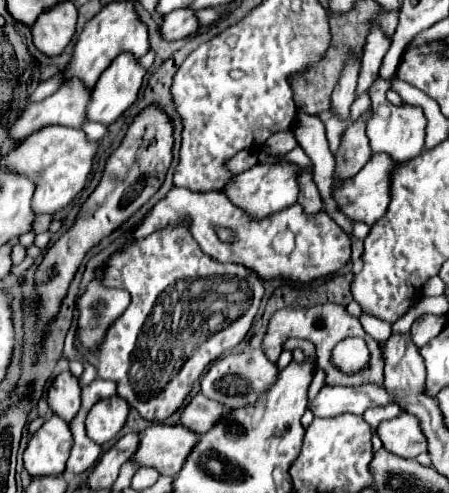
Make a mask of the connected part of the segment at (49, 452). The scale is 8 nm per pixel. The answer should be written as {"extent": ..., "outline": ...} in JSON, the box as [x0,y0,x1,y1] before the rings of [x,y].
{"extent":[23,415,71,477],"outline":[[[51,415],[29,439],[23,455],[25,469],[33,477],[61,475],[65,471],[65,461],[69,459],[71,443],[69,423],[57,415]]]}

